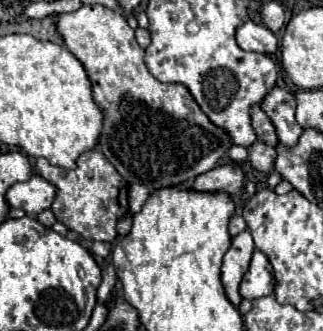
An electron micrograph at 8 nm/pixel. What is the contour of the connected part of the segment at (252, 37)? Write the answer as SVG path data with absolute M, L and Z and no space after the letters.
M252 21L244 23L242 27L238 27L236 39L238 39L238 45L240 45L244 51L258 51L258 53L272 55L272 53L276 53L276 49L278 49L278 39L276 39L276 35L274 35L268 27L256 25L256 23L252 23Z

